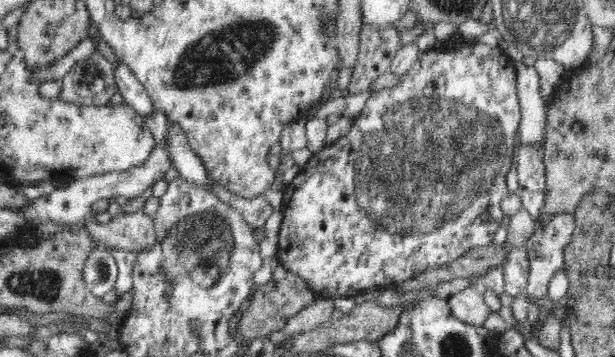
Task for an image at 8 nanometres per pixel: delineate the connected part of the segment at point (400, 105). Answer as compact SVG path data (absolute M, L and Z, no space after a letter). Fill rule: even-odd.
M460 34L448 43L437 44L437 50L419 52L411 69L400 76L391 89L385 87L373 93L360 114L353 117L349 130L345 130L345 134L341 134L337 142L307 156L295 180L286 185L287 192L283 192L282 200L283 224L279 231L279 252L275 255L279 258L279 264L303 278L316 294L321 294L327 288L333 296L348 298L375 286L387 288L389 282L403 283L425 270L449 266L449 263L464 257L469 250L489 245L504 215L500 209L500 200L508 192L505 180L510 166L513 166L513 141L521 120L517 78L515 62L498 46L490 47L481 42L469 43L462 40Z

